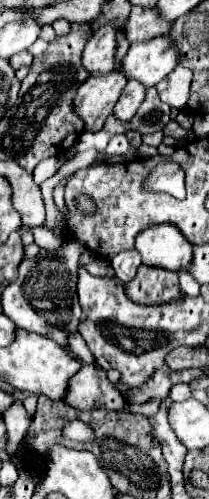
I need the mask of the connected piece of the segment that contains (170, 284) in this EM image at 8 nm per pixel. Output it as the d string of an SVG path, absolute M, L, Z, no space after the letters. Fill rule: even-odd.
M142 264L136 276L126 284L126 294L140 304L162 304L182 296L176 272L146 264Z

